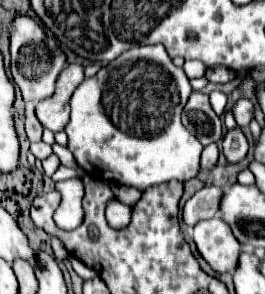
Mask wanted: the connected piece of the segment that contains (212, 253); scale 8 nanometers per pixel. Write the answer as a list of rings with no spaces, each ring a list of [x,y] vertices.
[[[220,217],[204,219],[192,227],[192,239],[200,255],[218,273],[234,271],[240,255],[240,243],[232,235],[226,221]]]

